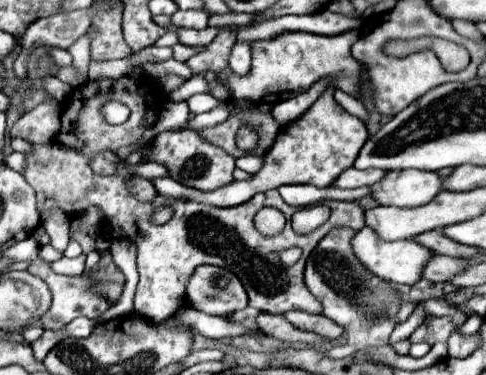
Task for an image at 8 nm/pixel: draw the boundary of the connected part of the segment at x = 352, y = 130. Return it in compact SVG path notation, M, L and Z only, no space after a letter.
M328 88L298 120L282 128L282 132L278 134L278 140L274 142L274 148L264 156L262 168L256 174L252 174L248 180L240 180L240 182L234 180L232 184L226 184L212 192L194 190L190 186L176 182L170 176L154 180L154 186L162 196L180 198L180 200L198 200L198 202L206 202L210 206L222 206L222 208L238 206L242 202L248 202L258 192L268 192L284 184L312 184L316 188L326 188L330 186L330 180L338 176L338 172L354 164L366 140L368 140L366 124L360 118L348 114L332 98L332 88Z

